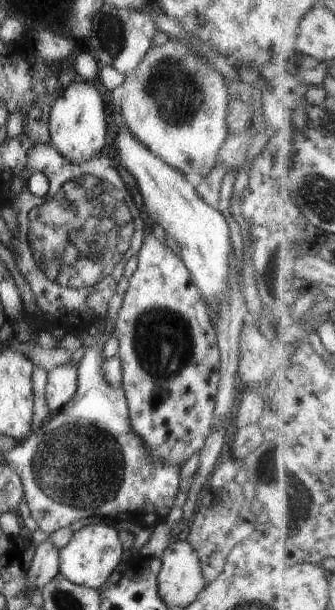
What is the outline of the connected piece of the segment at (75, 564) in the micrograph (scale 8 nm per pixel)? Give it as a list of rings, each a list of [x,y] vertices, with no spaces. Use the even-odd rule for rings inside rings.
[[[107,521],[83,526],[59,549],[58,571],[73,584],[96,590],[121,561],[122,550],[116,529]]]

